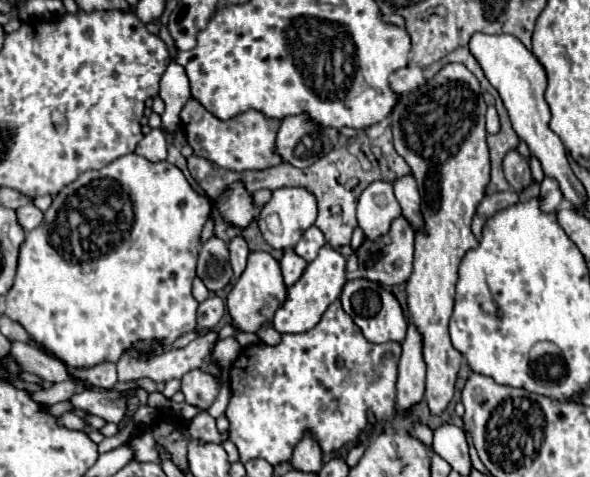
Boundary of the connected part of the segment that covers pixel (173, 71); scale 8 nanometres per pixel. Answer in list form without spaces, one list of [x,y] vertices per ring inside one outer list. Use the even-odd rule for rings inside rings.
[[[160,21],[157,23],[160,26],[159,37],[168,46],[171,57],[170,66],[166,68],[166,72],[160,80],[160,96],[166,104],[166,110],[162,114],[162,130],[176,132],[180,128],[180,112],[182,112],[184,104],[190,100],[190,84],[188,84],[186,70],[180,64],[174,64],[177,50],[167,27],[162,26]]]

